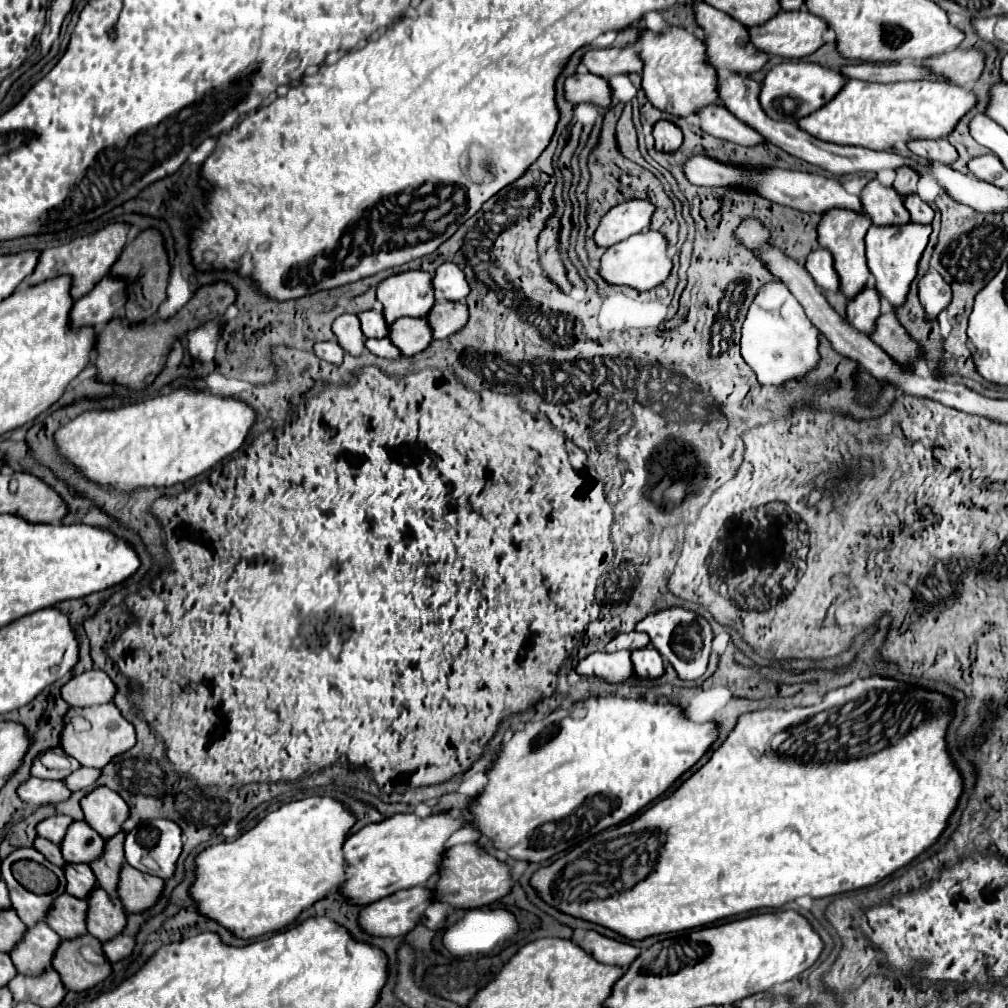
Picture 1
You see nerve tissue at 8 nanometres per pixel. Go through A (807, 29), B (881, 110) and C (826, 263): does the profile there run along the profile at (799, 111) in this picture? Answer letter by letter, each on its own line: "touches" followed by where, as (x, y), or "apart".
A: touches (795, 59)
B: touches (824, 103)
C: apart

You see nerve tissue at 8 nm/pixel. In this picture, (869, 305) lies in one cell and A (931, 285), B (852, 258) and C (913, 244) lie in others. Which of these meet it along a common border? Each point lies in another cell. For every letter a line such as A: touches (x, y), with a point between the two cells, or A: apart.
A: apart
B: touches (859, 291)
C: touches (877, 289)

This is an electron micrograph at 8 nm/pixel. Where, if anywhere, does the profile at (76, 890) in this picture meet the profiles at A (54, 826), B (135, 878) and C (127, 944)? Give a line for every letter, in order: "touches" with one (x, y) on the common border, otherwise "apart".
A: apart
B: apart
C: apart

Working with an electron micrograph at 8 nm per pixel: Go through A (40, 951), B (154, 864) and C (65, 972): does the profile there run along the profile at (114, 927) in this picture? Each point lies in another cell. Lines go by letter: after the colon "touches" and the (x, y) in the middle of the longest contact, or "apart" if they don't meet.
A: apart
B: apart
C: touches (94, 936)

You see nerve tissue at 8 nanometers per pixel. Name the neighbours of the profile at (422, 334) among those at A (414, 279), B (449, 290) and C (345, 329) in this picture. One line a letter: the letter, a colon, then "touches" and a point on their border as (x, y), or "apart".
A: touches (407, 316)
B: apart
C: apart

